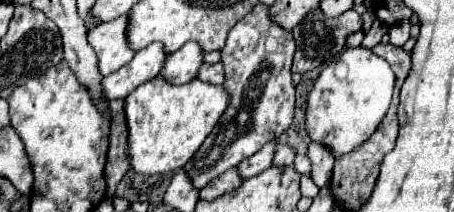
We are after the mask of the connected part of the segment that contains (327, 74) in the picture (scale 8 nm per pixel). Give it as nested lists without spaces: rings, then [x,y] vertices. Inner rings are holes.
[[[346,48],[342,56],[326,66],[314,82],[306,110],[308,136],[314,142],[326,144],[336,158],[354,150],[372,136],[376,126],[386,116],[392,101],[395,80],[390,64],[386,64],[386,60],[382,60],[370,48]]]

